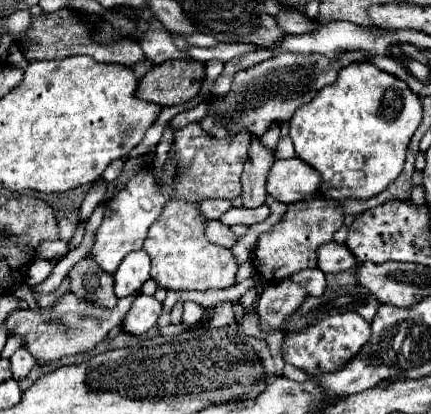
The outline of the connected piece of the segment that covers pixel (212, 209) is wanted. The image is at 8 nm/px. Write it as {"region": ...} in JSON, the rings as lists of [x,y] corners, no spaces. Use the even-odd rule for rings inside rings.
{"region":[[[203,199],[199,203],[199,209],[207,219],[219,219],[229,207],[231,207],[231,203],[229,201],[221,201],[221,199]]]}

